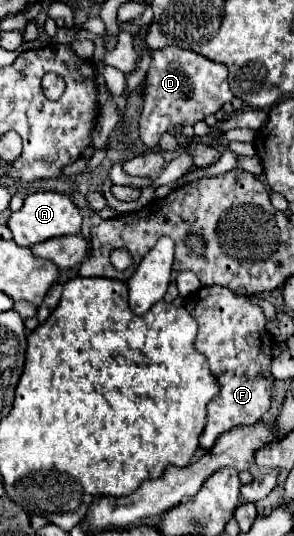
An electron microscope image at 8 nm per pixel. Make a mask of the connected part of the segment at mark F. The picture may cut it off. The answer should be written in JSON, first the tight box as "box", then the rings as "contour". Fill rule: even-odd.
{"box":[184,286,274,450],"contour":[[[204,286],[184,300],[184,308],[198,322],[198,336],[196,336],[194,348],[198,352],[204,352],[204,356],[208,358],[210,370],[218,378],[218,384],[220,384],[220,394],[208,404],[208,424],[200,436],[200,448],[212,450],[218,436],[222,436],[224,432],[230,432],[238,426],[256,424],[270,408],[270,396],[272,396],[272,388],[274,388],[272,374],[270,374],[272,336],[266,330],[266,316],[262,312],[262,308],[258,304],[250,304],[244,296],[238,296],[238,294],[230,292],[228,288]]]}

